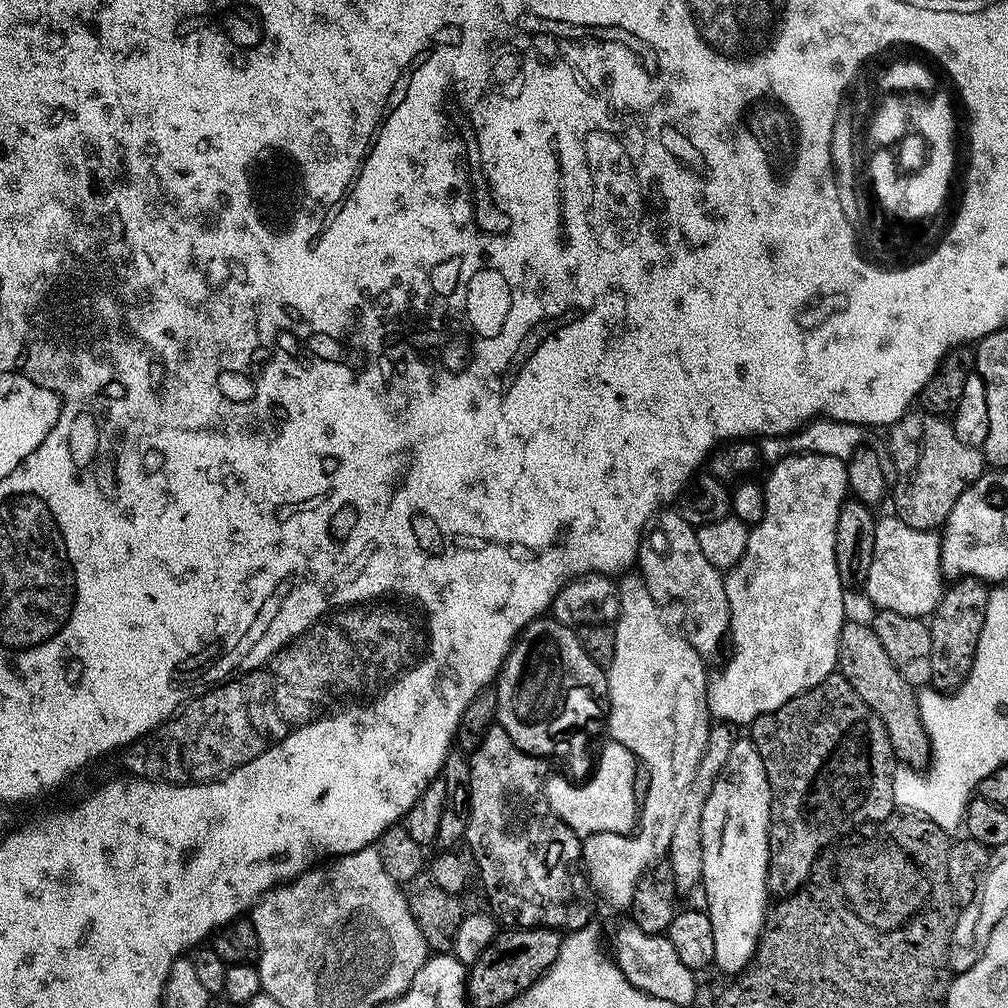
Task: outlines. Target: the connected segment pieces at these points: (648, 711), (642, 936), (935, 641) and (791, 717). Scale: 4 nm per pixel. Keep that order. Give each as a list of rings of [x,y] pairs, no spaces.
[[[625,575],[624,581],[619,581],[618,591],[620,593],[620,611],[614,621],[612,628],[612,638],[614,642],[614,652],[612,660],[606,665],[606,675],[608,677],[608,695],[606,697],[606,732],[613,740],[617,740],[622,746],[633,752],[637,761],[642,765],[643,771],[648,771],[648,793],[643,793],[642,803],[639,805],[639,821],[638,827],[634,834],[623,836],[616,833],[595,833],[593,836],[588,836],[582,840],[582,847],[580,849],[580,859],[582,861],[582,871],[588,878],[591,891],[597,897],[600,896],[612,908],[624,908],[624,910],[631,909],[632,899],[634,898],[634,890],[636,883],[644,877],[645,872],[649,868],[661,863],[667,857],[668,847],[670,846],[670,834],[674,834],[674,822],[677,814],[680,813],[680,802],[684,799],[684,795],[688,792],[688,787],[692,785],[694,774],[698,770],[698,764],[702,762],[702,754],[706,750],[706,742],[708,741],[708,729],[710,727],[710,717],[708,714],[708,704],[704,700],[704,691],[708,688],[708,679],[706,671],[704,672],[704,664],[706,664],[705,657],[700,655],[700,652],[694,650],[694,646],[690,646],[690,642],[685,640],[679,631],[672,632],[670,625],[664,621],[664,616],[660,613],[661,605],[650,594],[650,590],[644,585],[643,579],[639,575],[633,576]]]
[[[631,920],[619,926],[614,940],[614,955],[617,967],[627,980],[645,995],[650,995],[665,1004],[688,1006],[696,998],[695,971],[686,967],[678,956],[667,935],[648,935]]]
[[[961,576],[943,589],[937,608],[930,615],[930,642],[932,643],[932,679],[931,687],[937,692],[955,692],[968,677],[968,669],[976,656],[978,638],[986,622],[989,585],[972,576]]]
[[[839,674],[828,676],[822,682],[818,682],[818,686],[790,698],[790,702],[778,706],[778,710],[770,710],[766,714],[762,714],[757,720],[752,721],[750,731],[752,731],[750,739],[762,758],[762,766],[766,766],[766,778],[772,795],[772,809],[768,823],[768,883],[775,887],[777,884],[778,887],[785,888],[785,893],[791,894],[807,881],[820,853],[829,846],[835,845],[841,836],[859,825],[874,824],[877,820],[884,820],[893,815],[896,799],[892,785],[894,771],[892,743],[888,737],[888,731],[884,729],[880,719],[864,705],[862,698],[858,698],[858,694],[854,694],[854,686],[850,686],[850,682],[846,682],[846,678]]]

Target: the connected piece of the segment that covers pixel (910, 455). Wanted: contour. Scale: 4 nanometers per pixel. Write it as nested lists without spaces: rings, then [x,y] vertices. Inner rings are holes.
[[[909,410],[891,425],[887,455],[897,467],[897,482],[891,485],[890,500],[896,503],[895,515],[915,530],[933,531],[948,521],[954,502],[986,471],[981,449],[966,446],[954,434],[945,417],[931,416],[923,410]]]

